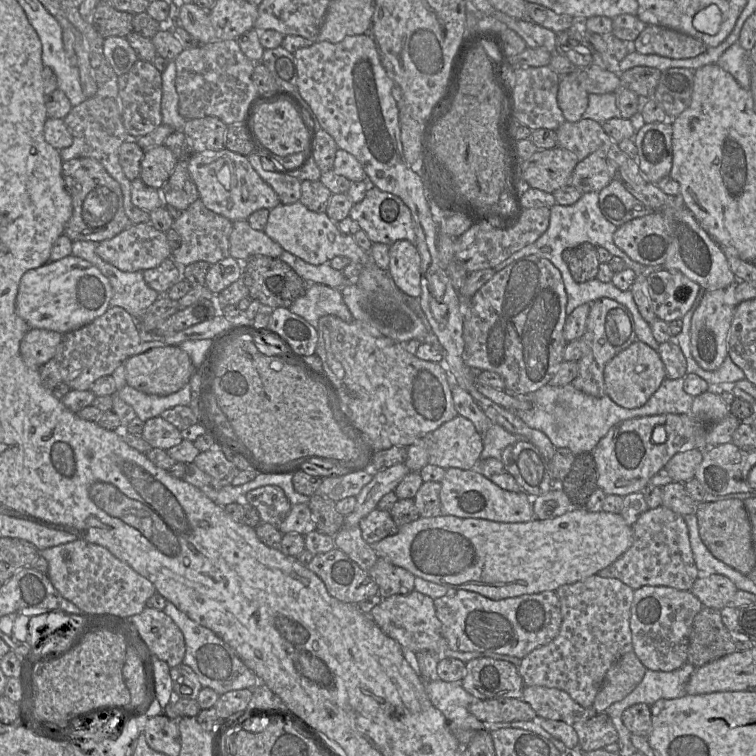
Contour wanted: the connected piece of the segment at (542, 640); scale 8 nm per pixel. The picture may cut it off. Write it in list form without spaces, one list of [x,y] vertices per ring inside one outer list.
[[[448,589],[447,593],[434,599],[436,616],[441,622],[441,633],[450,649],[464,652],[492,652],[522,659],[534,649],[550,643],[560,632],[562,613],[555,591],[491,600],[468,590]]]

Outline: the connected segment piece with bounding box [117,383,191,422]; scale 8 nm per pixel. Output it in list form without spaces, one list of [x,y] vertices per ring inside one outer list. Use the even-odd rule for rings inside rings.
[[[187,383],[173,394],[158,396],[146,394],[129,385],[125,385],[117,391],[117,395],[134,409],[139,419],[145,422],[150,418],[160,416],[163,411],[174,406],[189,406],[191,387],[190,384]]]

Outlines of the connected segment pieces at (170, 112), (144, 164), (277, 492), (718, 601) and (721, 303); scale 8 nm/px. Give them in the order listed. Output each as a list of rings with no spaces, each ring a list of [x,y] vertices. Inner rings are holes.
[[[170,60],[167,68],[162,72],[161,114],[162,124],[172,127],[175,131],[183,132],[187,120],[179,113],[175,60]]]
[[[164,145],[145,150],[141,161],[140,179],[147,186],[161,190],[177,162],[172,151]]]
[[[264,485],[250,490],[242,501],[257,509],[261,522],[275,527],[285,520],[292,507],[284,491],[276,485]]]
[[[721,574],[700,575],[694,582],[691,592],[704,607],[721,610],[732,605],[738,589],[726,576]]]
[[[734,284],[726,289],[705,291],[690,327],[691,352],[698,365],[707,371],[717,370],[728,356],[728,339],[736,306]]]

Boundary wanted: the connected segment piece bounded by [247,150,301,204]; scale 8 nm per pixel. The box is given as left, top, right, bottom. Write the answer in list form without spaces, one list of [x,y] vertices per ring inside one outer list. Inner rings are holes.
[[[255,150],[247,158],[259,176],[273,188],[281,204],[292,204],[300,200],[301,181],[298,178],[264,169]]]

